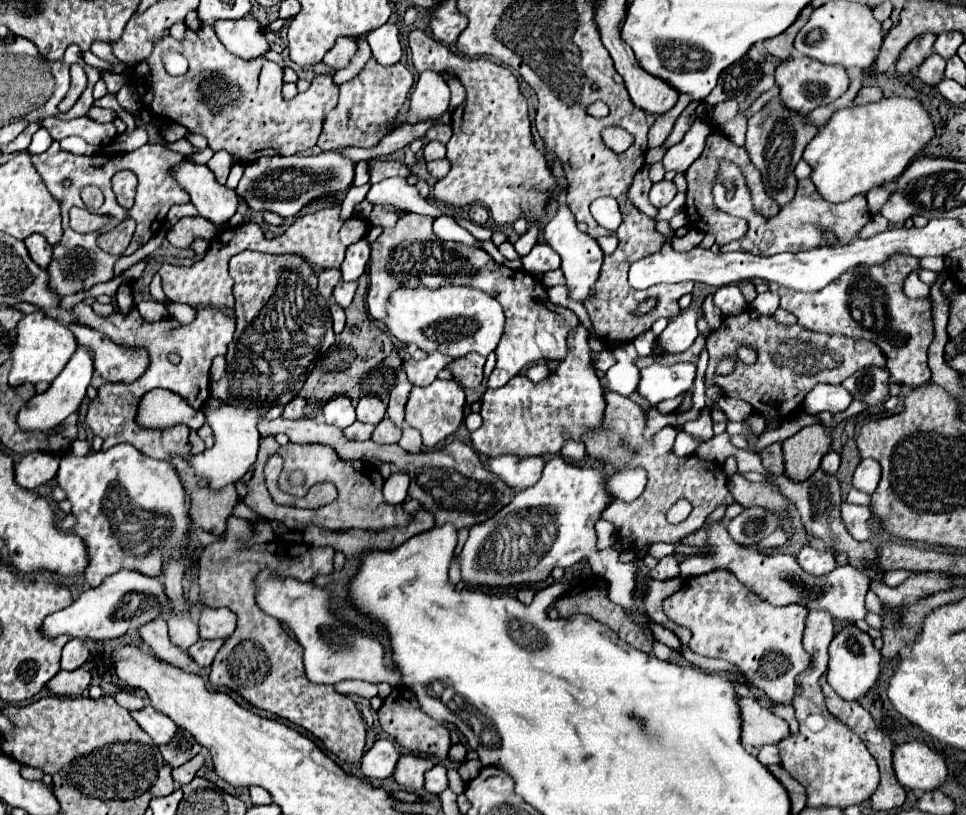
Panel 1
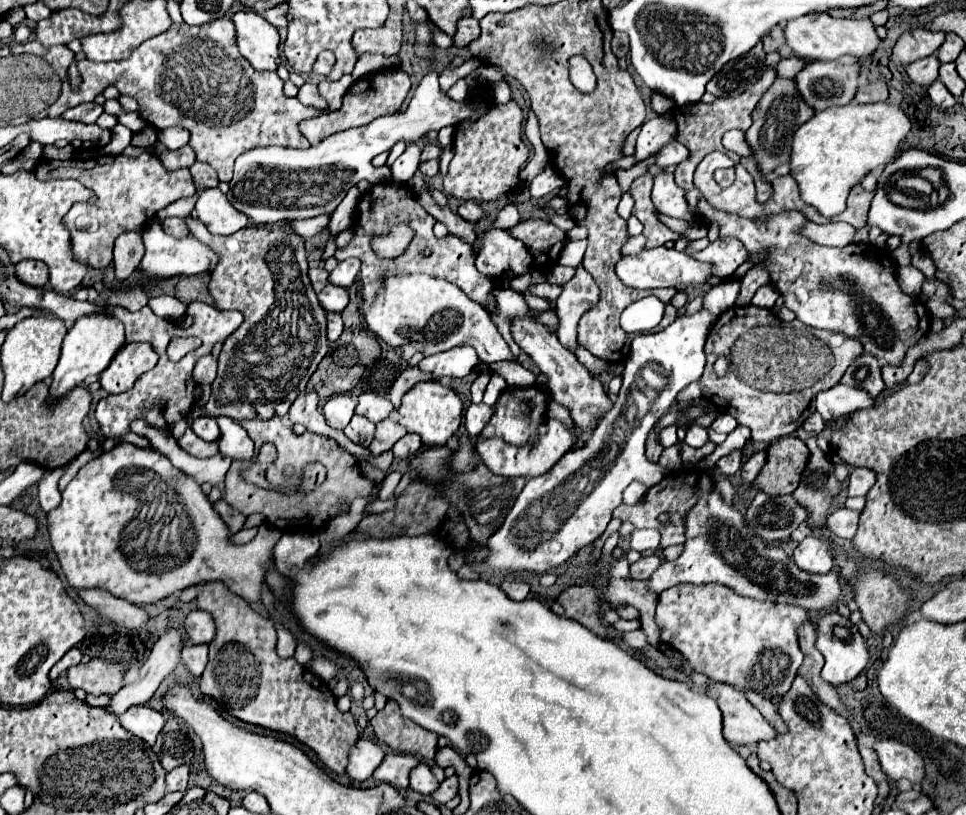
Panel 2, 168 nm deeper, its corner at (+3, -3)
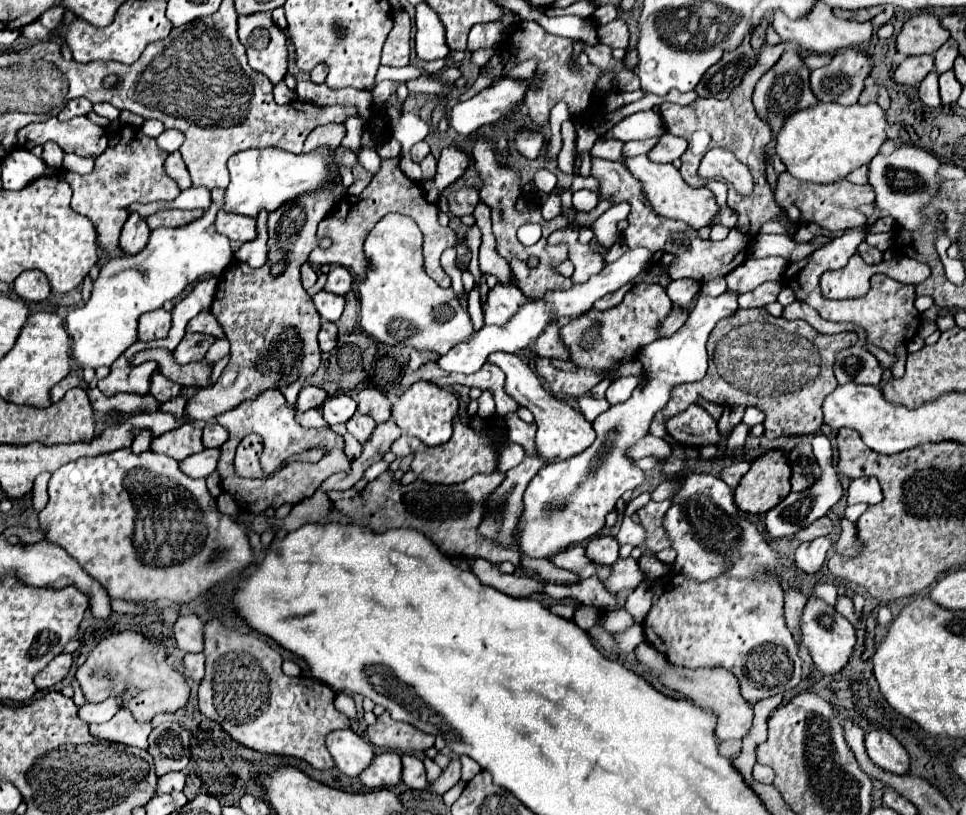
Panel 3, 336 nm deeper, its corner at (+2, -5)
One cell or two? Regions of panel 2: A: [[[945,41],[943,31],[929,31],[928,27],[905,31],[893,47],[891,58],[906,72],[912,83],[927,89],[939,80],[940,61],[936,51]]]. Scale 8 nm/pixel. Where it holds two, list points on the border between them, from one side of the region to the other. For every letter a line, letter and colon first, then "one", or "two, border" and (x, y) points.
A: two, border (935, 54), (924, 56), (902, 67)

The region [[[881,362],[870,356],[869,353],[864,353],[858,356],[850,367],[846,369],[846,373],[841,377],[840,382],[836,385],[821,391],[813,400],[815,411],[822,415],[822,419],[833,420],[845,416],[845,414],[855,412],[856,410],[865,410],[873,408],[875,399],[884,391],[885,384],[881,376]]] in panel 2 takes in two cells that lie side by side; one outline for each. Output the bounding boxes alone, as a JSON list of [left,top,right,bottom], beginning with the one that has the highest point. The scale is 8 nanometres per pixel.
[[839,353,885,399],[813,382,875,422]]

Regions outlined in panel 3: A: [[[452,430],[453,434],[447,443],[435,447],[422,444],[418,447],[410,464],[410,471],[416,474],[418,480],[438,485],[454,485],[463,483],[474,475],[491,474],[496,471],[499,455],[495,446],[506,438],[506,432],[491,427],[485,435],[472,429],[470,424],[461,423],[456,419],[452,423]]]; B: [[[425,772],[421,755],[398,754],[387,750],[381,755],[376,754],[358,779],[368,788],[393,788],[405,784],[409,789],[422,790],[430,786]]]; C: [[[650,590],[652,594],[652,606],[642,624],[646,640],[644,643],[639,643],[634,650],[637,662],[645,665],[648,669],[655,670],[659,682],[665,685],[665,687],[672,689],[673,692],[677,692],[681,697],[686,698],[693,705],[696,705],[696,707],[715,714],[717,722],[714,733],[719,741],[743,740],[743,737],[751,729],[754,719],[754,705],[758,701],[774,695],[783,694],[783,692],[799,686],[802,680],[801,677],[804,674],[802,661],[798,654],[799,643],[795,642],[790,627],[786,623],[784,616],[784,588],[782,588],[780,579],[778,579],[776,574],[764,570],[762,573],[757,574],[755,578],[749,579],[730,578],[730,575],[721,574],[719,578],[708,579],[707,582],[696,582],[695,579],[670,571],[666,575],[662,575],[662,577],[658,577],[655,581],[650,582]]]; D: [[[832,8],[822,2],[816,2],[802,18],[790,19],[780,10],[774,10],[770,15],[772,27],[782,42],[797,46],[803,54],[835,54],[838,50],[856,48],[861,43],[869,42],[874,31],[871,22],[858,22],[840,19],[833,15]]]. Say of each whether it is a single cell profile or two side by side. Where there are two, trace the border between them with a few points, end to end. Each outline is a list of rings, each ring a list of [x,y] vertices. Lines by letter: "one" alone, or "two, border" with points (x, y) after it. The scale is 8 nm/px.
A: one
B: two, border (400, 754), (400, 778), (402, 783)
C: two, border (646, 641), (673, 664), (688, 668), (726, 668), (738, 680), (740, 694), (753, 706)
D: one

